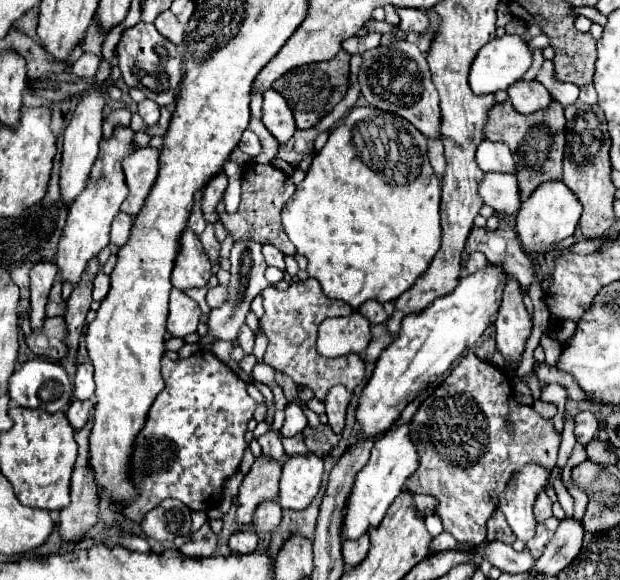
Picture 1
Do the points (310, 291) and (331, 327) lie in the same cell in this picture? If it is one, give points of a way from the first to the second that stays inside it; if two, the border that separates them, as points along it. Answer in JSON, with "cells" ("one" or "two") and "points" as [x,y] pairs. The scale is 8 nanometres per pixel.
{"cells":"two","points":[[355,311],[349,316],[326,318],[318,328],[317,349],[322,356],[327,356],[328,358],[345,356],[352,352],[361,355]]}

